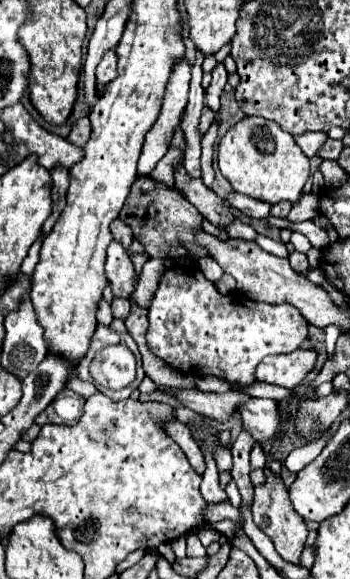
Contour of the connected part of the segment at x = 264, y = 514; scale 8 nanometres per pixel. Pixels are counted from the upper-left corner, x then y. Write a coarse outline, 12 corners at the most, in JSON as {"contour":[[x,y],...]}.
{"contour":[[264,467],[254,523],[284,561],[300,563],[308,537],[284,479]]}

